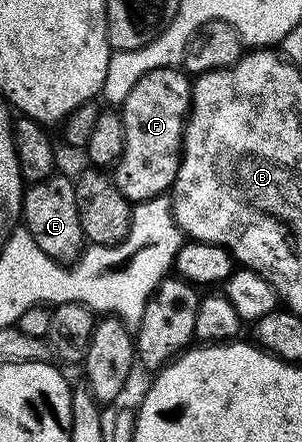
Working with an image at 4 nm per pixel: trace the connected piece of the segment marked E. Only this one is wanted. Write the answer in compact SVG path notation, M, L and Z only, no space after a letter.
M54 174L43 181L32 183L22 193L22 217L24 229L35 240L35 244L47 256L66 264L76 261L84 249L85 241L79 212L75 205L74 179Z

